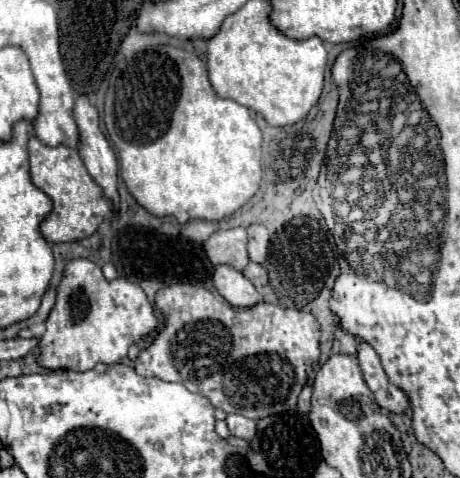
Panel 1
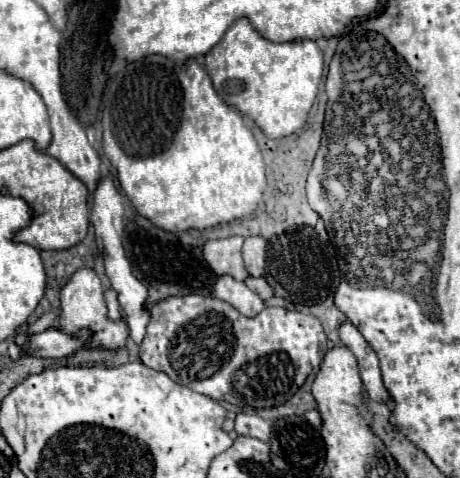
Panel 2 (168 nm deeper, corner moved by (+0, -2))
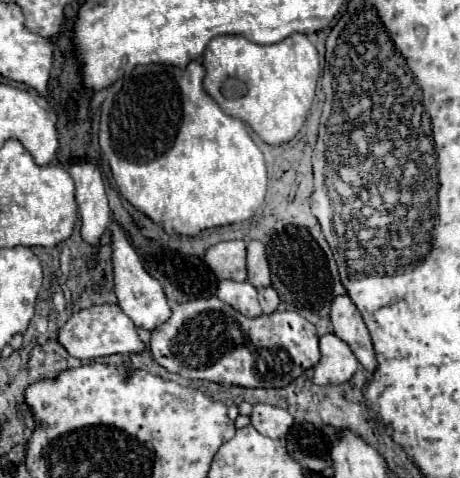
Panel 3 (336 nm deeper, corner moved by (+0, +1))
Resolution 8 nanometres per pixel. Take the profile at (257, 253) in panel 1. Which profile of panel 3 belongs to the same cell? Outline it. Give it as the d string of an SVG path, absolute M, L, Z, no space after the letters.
M260 241L248 243L248 281L256 289L264 289L264 287L272 285L270 267L266 261L266 249Z

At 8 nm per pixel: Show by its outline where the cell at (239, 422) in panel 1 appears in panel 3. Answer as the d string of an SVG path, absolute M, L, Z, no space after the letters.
M256 403L252 407L252 425L266 437L272 437L272 439L284 439L290 431L290 427L296 423L294 417L280 409L280 407L272 407L272 405L260 405Z

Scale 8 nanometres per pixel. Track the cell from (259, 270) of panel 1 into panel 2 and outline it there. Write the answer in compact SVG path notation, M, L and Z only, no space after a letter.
M248 276L246 280L246 286L250 288L250 290L254 290L262 300L266 300L266 298L270 298L274 292L272 292L272 288L268 286L268 282L260 276L260 278L254 278L254 276Z

